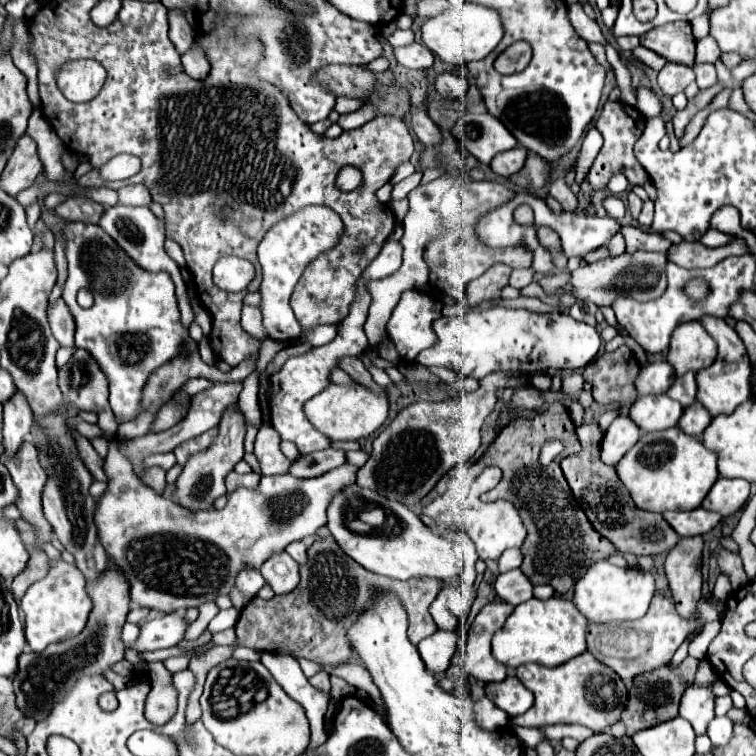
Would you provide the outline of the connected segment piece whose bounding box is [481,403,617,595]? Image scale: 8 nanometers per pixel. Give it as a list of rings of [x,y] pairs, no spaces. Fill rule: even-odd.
[[[561,403],[549,405],[545,411],[537,413],[535,419],[513,419],[489,445],[485,451],[485,459],[493,461],[491,465],[497,465],[505,475],[499,481],[497,487],[481,495],[481,501],[497,501],[497,499],[509,499],[515,503],[515,507],[521,511],[523,523],[529,531],[521,553],[523,553],[523,565],[521,571],[529,577],[533,585],[553,585],[555,591],[565,595],[581,575],[587,573],[587,569],[617,553],[615,545],[611,545],[609,539],[603,539],[591,525],[591,521],[585,517],[583,509],[577,505],[577,499],[573,497],[557,457],[551,465],[543,467],[539,463],[539,453],[545,441],[557,439],[565,445],[563,457],[577,453],[581,449],[579,439],[575,435],[575,425],[567,413],[567,409]],[[517,453],[517,455],[515,455]],[[521,453],[525,457],[521,457]]]

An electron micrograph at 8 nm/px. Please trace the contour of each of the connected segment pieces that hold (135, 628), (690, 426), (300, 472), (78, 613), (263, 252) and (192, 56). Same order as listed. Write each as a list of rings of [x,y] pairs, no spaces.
[[[125,623],[123,625],[123,631],[121,631],[121,639],[125,643],[125,647],[129,647],[133,643],[133,639],[139,637],[139,625],[133,625],[133,623]]]
[[[695,401],[693,405],[689,405],[689,407],[683,411],[683,415],[681,415],[681,419],[679,419],[679,429],[681,429],[683,433],[689,433],[689,435],[693,435],[693,437],[699,437],[709,423],[711,423],[711,417],[709,417],[707,409],[705,409],[699,401]]]
[[[323,449],[323,451],[315,451],[311,455],[301,455],[297,461],[293,461],[288,473],[297,478],[313,478],[343,465],[345,459],[345,451],[341,449]]]
[[[49,547],[49,559],[51,559],[49,575],[31,585],[21,599],[21,611],[25,617],[25,637],[35,653],[43,651],[49,643],[65,641],[79,635],[91,611],[91,599],[85,591],[83,573],[75,565],[61,561],[59,557],[61,557],[59,551],[55,547]]]
[[[303,207],[299,213],[293,213],[273,225],[263,241],[259,243],[257,255],[259,263],[263,267],[263,283],[261,283],[261,295],[263,295],[263,325],[267,329],[267,335],[275,341],[289,341],[297,339],[301,335],[301,325],[297,323],[291,307],[289,297],[293,293],[293,287],[297,279],[301,277],[303,269],[321,253],[329,251],[337,245],[339,237],[343,235],[343,221],[333,213],[329,207]]]
[[[193,41],[193,49],[189,49],[189,53],[181,55],[181,61],[183,61],[185,73],[189,77],[193,77],[193,79],[199,79],[201,81],[201,79],[205,79],[209,75],[211,65],[207,61],[207,55],[205,55],[203,47],[197,41]]]

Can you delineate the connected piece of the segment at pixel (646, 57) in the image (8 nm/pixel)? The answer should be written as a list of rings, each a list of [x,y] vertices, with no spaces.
[[[637,47],[635,51],[635,57],[639,59],[639,61],[643,61],[645,65],[649,65],[649,67],[653,67],[653,69],[662,69],[666,64],[666,60],[663,57],[659,57],[657,53],[653,53],[651,49],[645,49],[645,47]]]

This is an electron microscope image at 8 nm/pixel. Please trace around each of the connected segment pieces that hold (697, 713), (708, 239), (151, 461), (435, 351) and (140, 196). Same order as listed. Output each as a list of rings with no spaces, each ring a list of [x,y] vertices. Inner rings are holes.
[[[689,685],[689,689],[683,693],[679,715],[693,725],[697,735],[705,735],[709,721],[715,717],[713,701],[715,697],[711,693],[711,687]]]
[[[709,229],[703,237],[701,237],[701,243],[707,245],[707,247],[721,247],[721,245],[727,245],[729,241],[733,241],[735,237],[733,235],[727,235],[727,233],[721,233],[717,229]]]
[[[161,453],[161,455],[151,455],[145,459],[147,467],[163,467],[163,469],[171,469],[175,465],[175,453]]]
[[[491,307],[487,311],[469,311],[463,317],[441,317],[433,323],[437,343],[415,359],[431,367],[447,367],[465,377],[481,379],[495,371],[519,369],[521,373],[539,373],[547,369],[583,369],[601,347],[601,337],[595,327],[575,321],[569,313],[533,313],[527,309]]]
[[[125,185],[125,187],[117,189],[117,193],[119,193],[119,201],[125,205],[147,207],[151,203],[151,195],[149,195],[149,189],[145,185]]]

